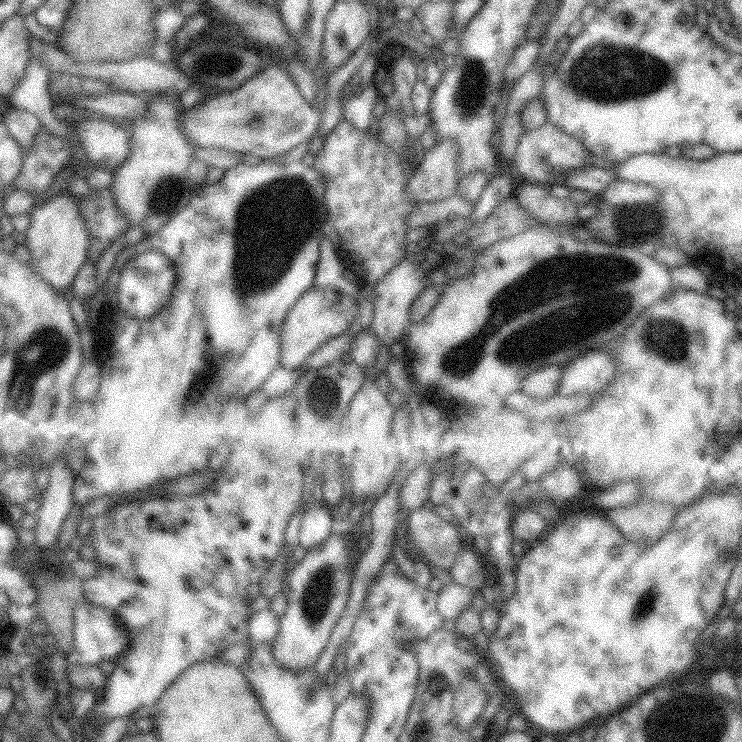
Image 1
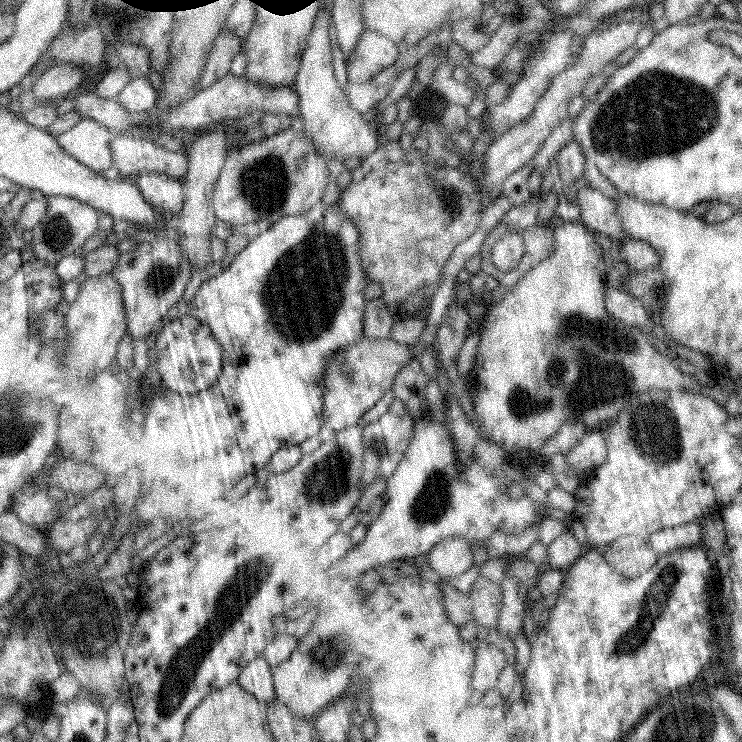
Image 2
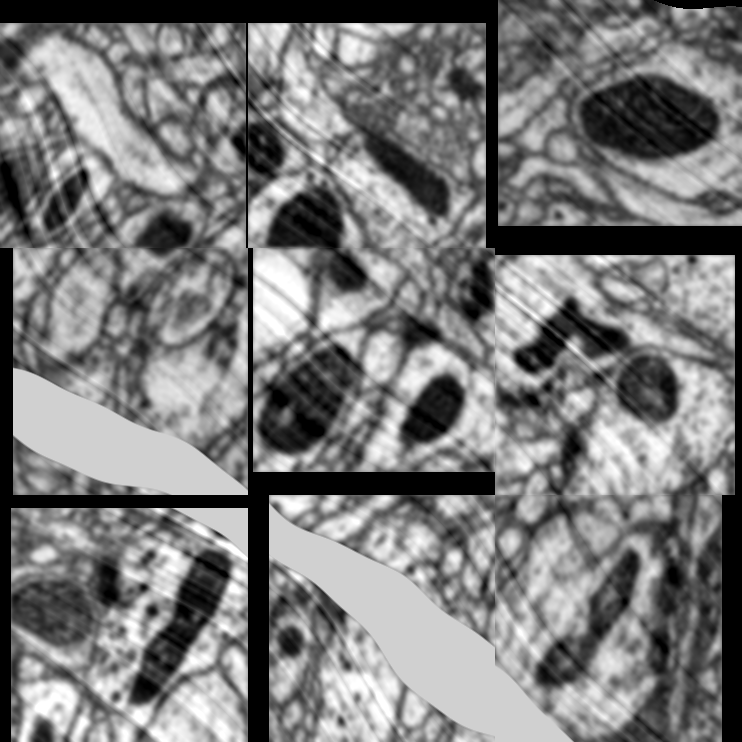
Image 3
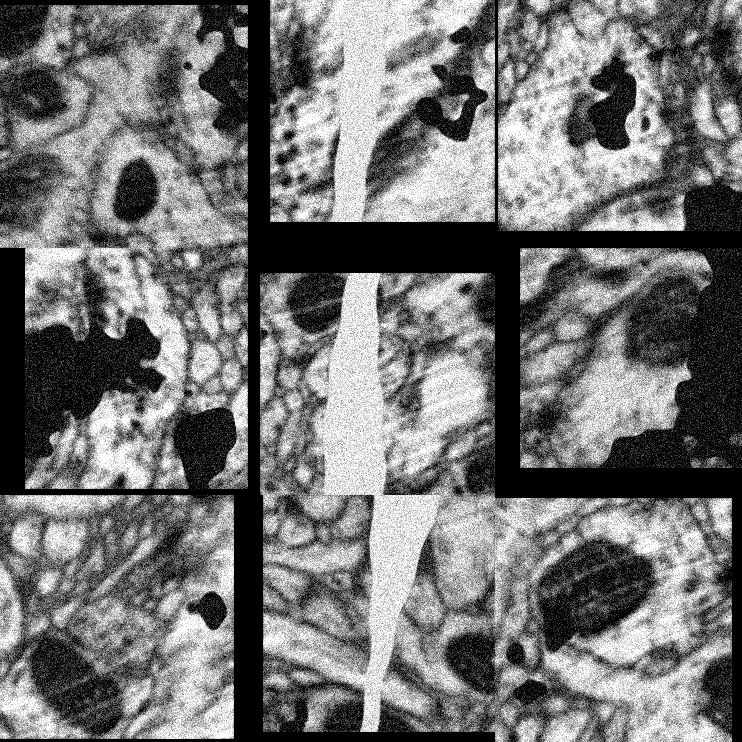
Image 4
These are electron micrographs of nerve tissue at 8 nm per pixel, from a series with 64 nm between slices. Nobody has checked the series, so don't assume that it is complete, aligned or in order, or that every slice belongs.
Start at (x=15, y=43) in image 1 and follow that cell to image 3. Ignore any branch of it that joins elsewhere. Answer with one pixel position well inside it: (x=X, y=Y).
(x=134, y=83)

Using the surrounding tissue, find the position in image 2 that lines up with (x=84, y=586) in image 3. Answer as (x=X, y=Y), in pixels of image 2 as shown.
(x=119, y=588)

